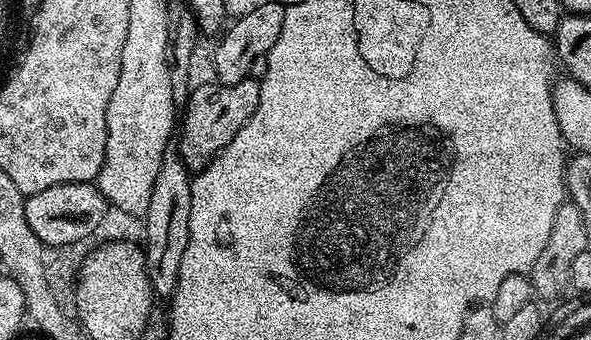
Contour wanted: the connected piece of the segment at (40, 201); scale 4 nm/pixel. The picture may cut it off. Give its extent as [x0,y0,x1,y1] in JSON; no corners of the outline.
[24,182,108,248]

